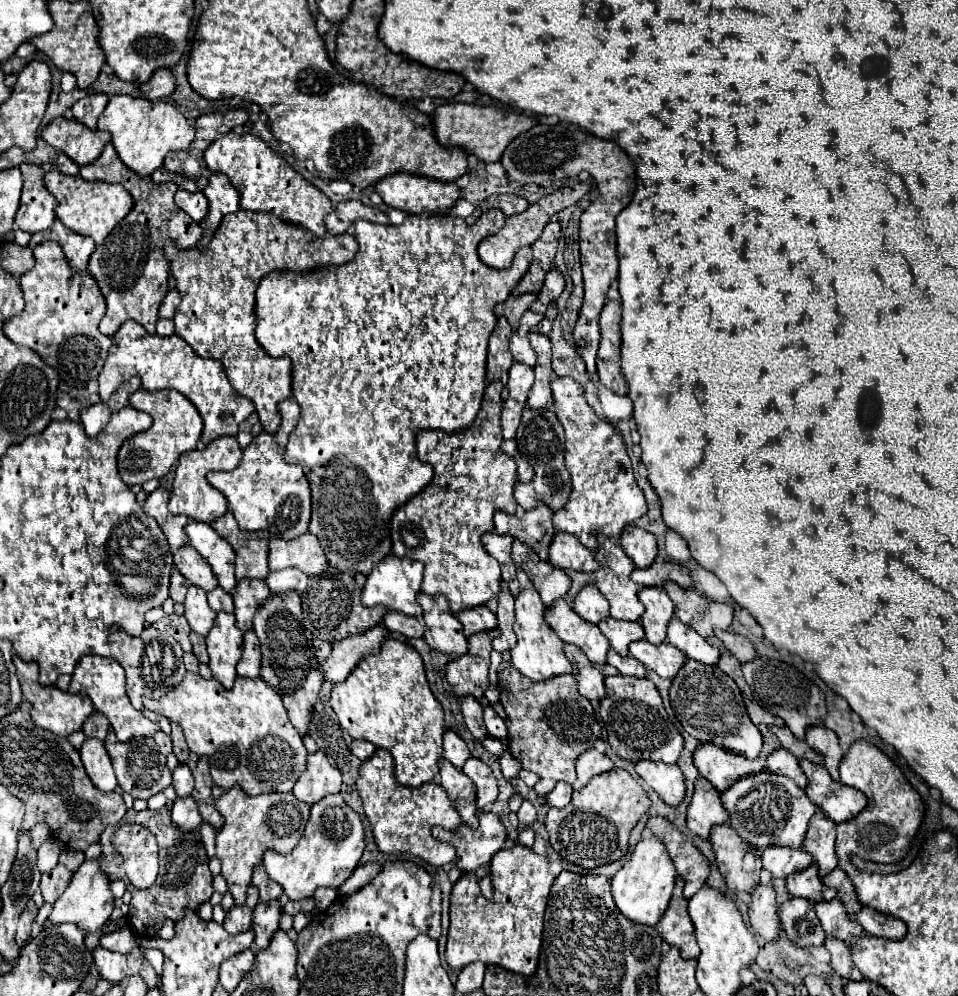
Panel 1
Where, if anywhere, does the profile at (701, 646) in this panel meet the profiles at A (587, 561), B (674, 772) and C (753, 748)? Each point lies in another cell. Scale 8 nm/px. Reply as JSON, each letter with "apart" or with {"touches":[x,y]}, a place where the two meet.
{"A":"apart","B":"apart","C":{"touches":[701,662]}}

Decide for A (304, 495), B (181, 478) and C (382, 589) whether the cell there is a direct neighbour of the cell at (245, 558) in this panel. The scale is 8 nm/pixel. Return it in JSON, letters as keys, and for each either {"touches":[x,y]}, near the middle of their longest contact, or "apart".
{"A":{"touches":[244,529]},"B":{"touches":[220,517]},"C":"apart"}

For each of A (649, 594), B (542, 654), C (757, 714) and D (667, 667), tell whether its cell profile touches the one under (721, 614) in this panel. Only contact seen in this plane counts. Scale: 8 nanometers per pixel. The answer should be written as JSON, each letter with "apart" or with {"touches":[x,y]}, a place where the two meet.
{"A":{"touches":[669,599]},"B":"apart","C":"apart","D":"apart"}

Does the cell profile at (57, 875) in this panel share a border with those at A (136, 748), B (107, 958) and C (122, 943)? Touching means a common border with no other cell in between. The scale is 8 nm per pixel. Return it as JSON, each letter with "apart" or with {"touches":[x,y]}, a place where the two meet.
{"A":"apart","B":"apart","C":"apart"}

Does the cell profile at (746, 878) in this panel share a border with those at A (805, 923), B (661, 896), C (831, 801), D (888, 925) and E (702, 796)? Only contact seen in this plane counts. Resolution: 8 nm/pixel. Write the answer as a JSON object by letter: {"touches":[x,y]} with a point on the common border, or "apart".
{"A":"apart","B":"apart","C":"apart","D":"apart","E":{"touches":[716,825]}}

